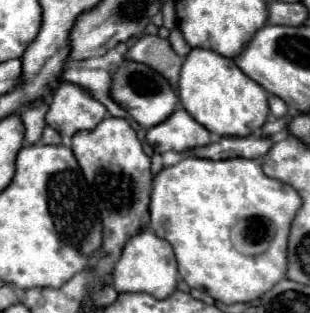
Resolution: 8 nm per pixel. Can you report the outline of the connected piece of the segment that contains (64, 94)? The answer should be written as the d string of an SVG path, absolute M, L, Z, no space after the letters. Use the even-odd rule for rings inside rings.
M61 82L49 102L47 124L61 136L71 138L79 130L95 128L105 116L105 106L93 100L83 88L71 82Z

